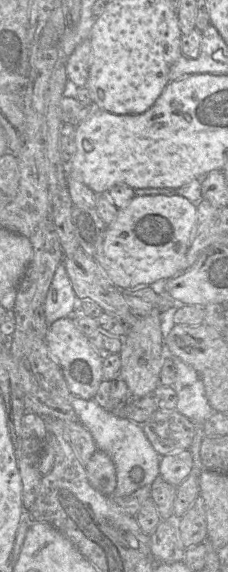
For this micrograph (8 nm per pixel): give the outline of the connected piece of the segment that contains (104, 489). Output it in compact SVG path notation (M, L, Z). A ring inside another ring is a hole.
M97 449L85 466L90 485L105 496L114 492L117 476L114 463L108 454Z

